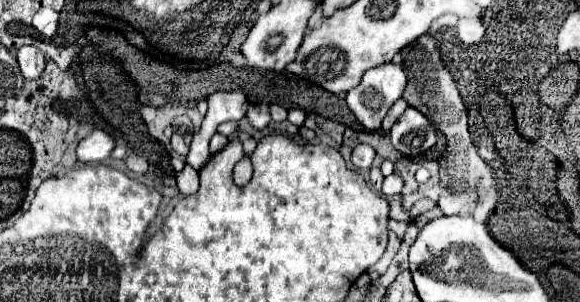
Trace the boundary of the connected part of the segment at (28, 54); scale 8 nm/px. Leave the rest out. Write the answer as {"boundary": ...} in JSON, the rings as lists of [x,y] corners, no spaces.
{"boundary":[[[24,45],[18,49],[18,63],[26,79],[38,79],[46,67],[46,57],[34,45]]]}

